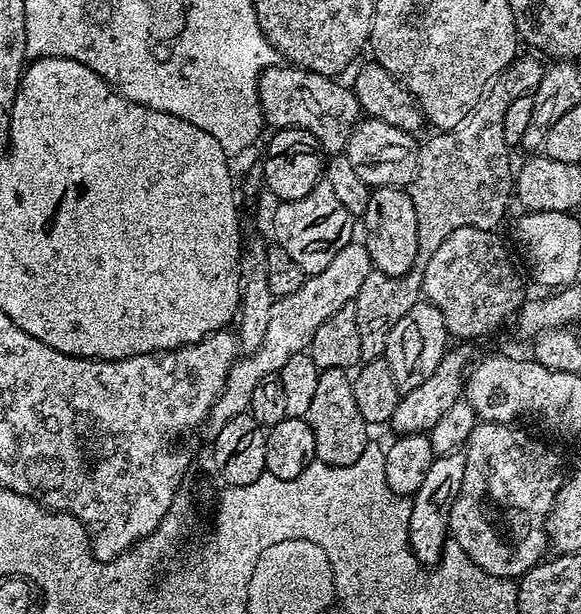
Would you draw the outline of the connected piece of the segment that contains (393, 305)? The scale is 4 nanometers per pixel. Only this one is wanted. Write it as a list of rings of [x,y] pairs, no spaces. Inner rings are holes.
[[[525,56],[515,58],[513,64],[494,79],[490,89],[482,95],[478,107],[460,124],[456,124],[456,128],[431,133],[431,138],[419,145],[416,176],[408,187],[418,221],[416,264],[413,270],[409,270],[400,278],[393,278],[371,269],[368,280],[360,284],[360,292],[354,297],[352,305],[356,308],[356,328],[360,328],[360,352],[363,359],[381,359],[385,355],[388,332],[396,324],[396,320],[400,320],[400,316],[404,316],[404,312],[408,312],[408,308],[415,306],[423,297],[422,270],[428,264],[428,260],[432,260],[432,252],[436,252],[436,248],[440,248],[440,244],[448,240],[452,232],[456,232],[458,228],[494,230],[501,224],[502,217],[506,214],[506,205],[512,202],[512,166],[510,170],[512,148],[504,140],[504,116],[508,113],[512,100],[525,94],[533,95],[534,89],[540,84],[544,66],[537,62],[539,61],[537,57],[534,58]]]

